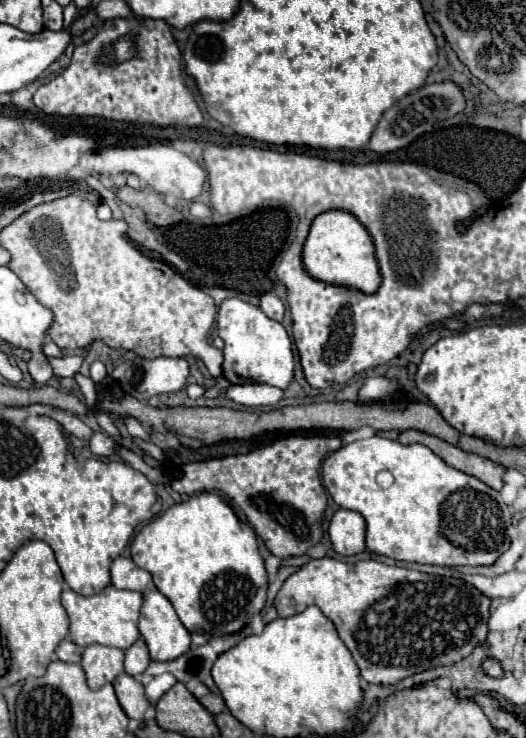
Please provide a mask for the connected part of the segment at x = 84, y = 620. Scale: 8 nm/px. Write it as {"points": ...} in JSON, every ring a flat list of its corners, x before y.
{"points":[[109,585,97,595,83,597,73,589,65,587,61,595,61,603,71,619,71,627,69,627,71,641,79,647,99,643,99,645,129,649,139,639,137,621,139,621,139,609,143,605,143,593,139,591,119,591,113,585]]}

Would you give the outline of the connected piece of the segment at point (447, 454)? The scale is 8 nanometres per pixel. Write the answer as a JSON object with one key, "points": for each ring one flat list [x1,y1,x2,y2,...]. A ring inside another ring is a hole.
{"points":[[403,431,399,435,399,443,403,443,403,445,411,445,411,443,427,445,447,465,451,465,451,467,467,473,467,475,473,475,473,477,481,479,483,483,487,483,495,491,499,491,503,487,503,473,507,469,503,465,487,459,487,457,467,453,467,451,463,451,463,449,459,449,459,447,439,439,439,437,433,437,433,435,421,433,421,431]]}

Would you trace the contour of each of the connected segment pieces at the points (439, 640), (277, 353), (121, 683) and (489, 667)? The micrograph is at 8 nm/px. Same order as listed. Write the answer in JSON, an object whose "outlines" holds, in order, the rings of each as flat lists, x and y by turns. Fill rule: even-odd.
{"outlines":[[[331,557,311,559,283,583,283,587,275,597,275,609,279,617,297,615,309,605,317,605,335,623,341,641,347,645,361,671,361,677,373,685,395,685,401,679,411,677,415,673,443,665,453,665,469,657,475,647,485,645,489,635,487,621,491,599,483,595,479,589,475,589,471,583,455,577,429,575,395,565,391,567,373,559,357,563,345,563],[373,609,375,613,379,613,379,619,383,619,383,635,379,635,381,631,379,625,375,627,367,625,367,613]],[[225,299,217,313,219,337,225,341,223,375,235,385,267,383,279,389,287,389,295,375,293,343,285,327,269,319,259,307,241,299]],[[121,673,115,681,113,681,113,687,115,687,115,693,117,693,117,699,123,707,123,711,127,713,129,719,135,719,135,721,141,721,147,707,149,707,149,701,145,697,145,689,143,685,127,675,127,673]],[[485,657,481,665,483,665,483,673,487,673,489,677,503,677,503,673,505,673,501,663,497,659,493,659,493,657]]]}

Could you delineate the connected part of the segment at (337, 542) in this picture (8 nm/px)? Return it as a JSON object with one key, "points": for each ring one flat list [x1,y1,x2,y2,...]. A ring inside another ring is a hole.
{"points":[[339,509,329,525,329,537,335,553,351,557,365,551,365,519,357,511]]}

